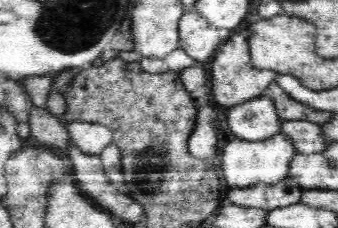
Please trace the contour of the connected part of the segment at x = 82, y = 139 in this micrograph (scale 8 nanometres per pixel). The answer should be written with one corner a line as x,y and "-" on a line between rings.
72,122
65,125
72,141
81,152
87,155
99,156
108,145
113,143
111,129
97,123

